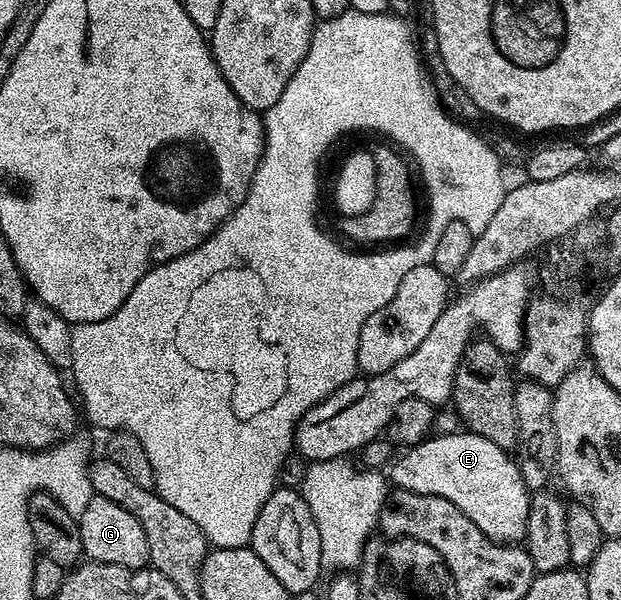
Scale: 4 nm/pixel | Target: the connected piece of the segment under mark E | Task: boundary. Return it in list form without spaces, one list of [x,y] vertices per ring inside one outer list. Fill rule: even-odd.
[[[469,430],[442,432],[401,451],[391,461],[390,480],[401,492],[434,494],[446,498],[446,502],[454,502],[486,538],[496,544],[516,546],[526,537],[532,496],[520,473],[520,465],[512,456],[511,451],[481,434]]]

